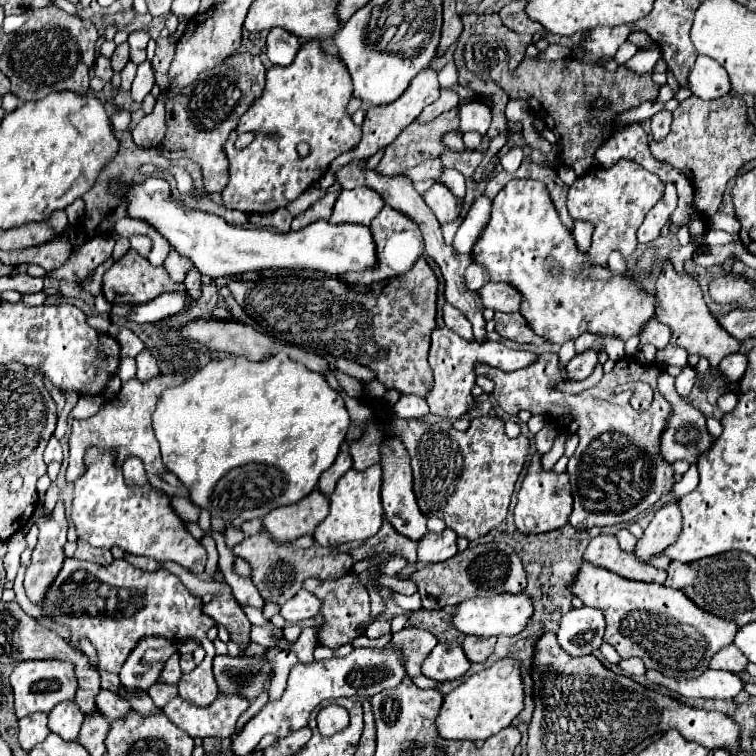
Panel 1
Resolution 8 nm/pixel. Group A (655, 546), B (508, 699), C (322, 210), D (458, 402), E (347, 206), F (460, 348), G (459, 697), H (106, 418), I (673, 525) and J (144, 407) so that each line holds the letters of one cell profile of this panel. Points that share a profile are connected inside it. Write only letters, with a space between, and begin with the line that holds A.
A I
B G
C
D F
E
H J

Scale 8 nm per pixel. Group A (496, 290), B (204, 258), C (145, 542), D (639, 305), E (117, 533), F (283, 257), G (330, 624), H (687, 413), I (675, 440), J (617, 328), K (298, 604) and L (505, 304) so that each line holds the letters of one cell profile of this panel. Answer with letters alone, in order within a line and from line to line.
A L
B F
C E
D J
G
H I
K

